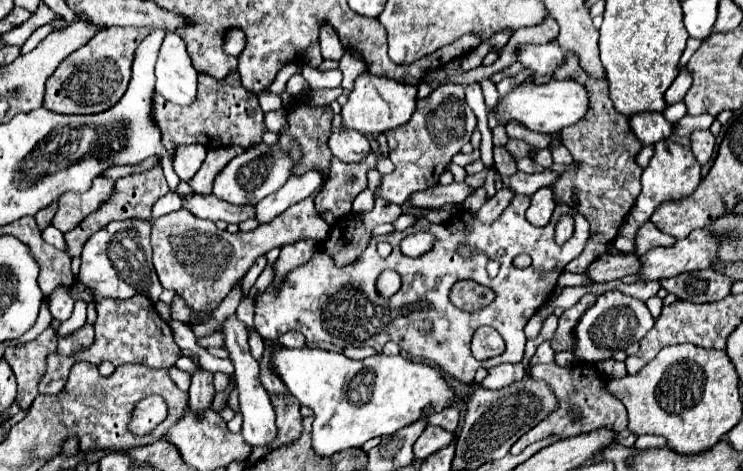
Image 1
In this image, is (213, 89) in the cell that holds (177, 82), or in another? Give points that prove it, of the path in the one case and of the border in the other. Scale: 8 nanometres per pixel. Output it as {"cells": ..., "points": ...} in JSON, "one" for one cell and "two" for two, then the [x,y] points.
{"cells":"two","points":[[156,93],[160,94],[165,100],[168,100],[169,102],[178,105],[188,106],[189,104],[194,103],[197,95],[198,73]]}

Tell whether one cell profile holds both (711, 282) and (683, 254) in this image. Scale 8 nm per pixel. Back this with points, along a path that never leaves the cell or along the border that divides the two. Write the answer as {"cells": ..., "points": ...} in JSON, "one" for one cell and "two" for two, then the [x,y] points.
{"cells":"two","points":[[661,281],[667,278],[672,278],[673,276],[678,276],[679,274],[685,272],[712,269]]}

